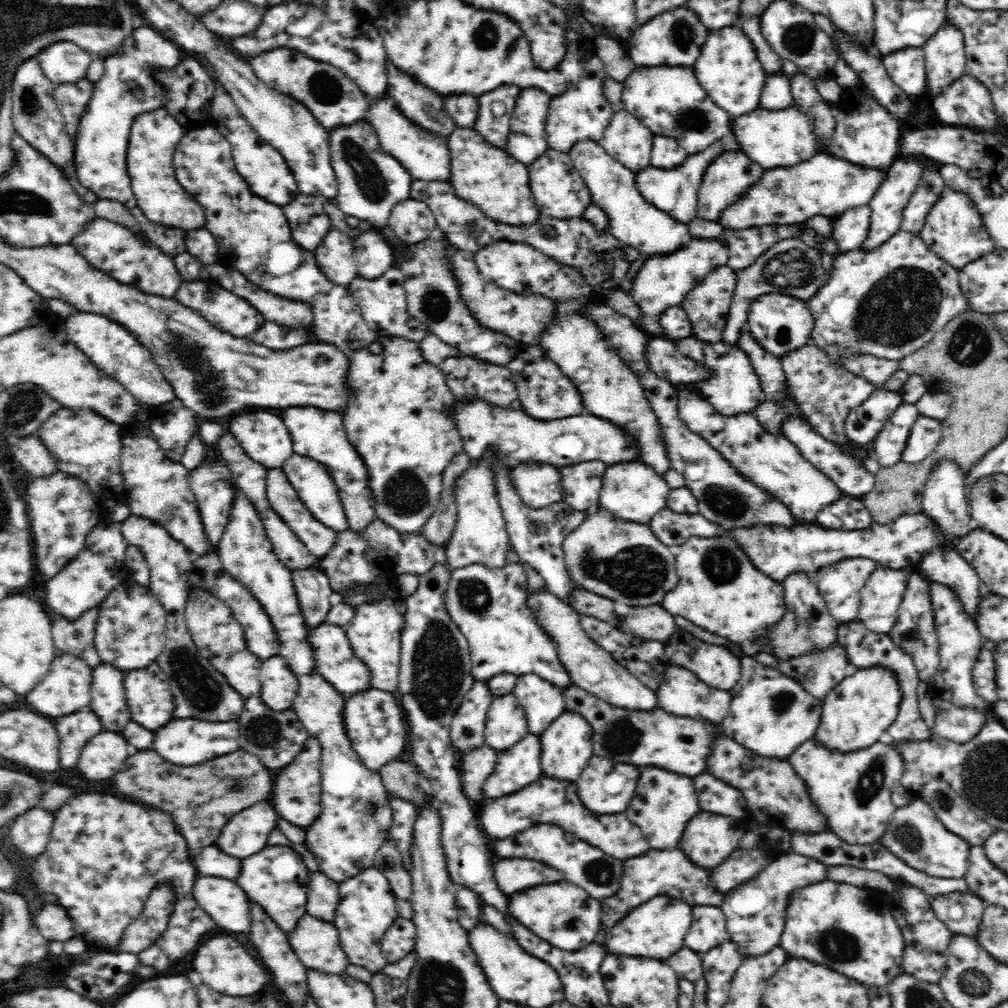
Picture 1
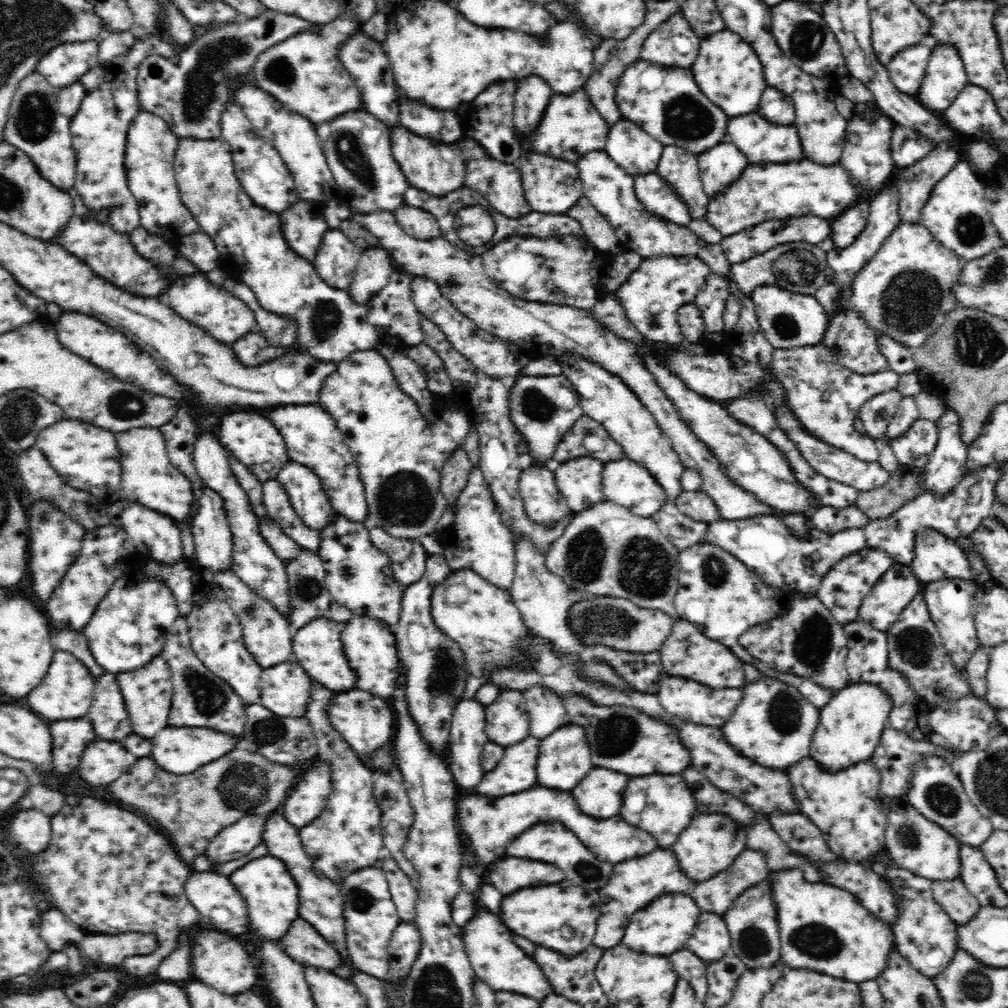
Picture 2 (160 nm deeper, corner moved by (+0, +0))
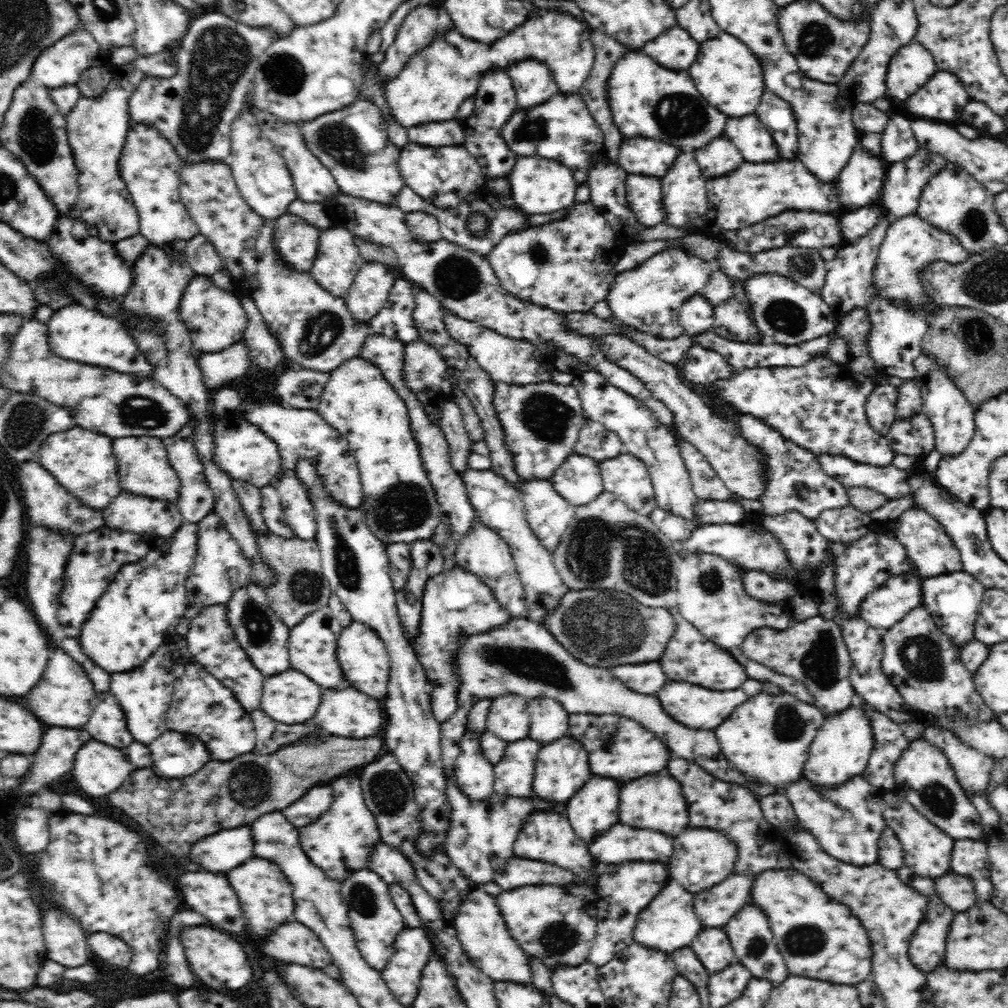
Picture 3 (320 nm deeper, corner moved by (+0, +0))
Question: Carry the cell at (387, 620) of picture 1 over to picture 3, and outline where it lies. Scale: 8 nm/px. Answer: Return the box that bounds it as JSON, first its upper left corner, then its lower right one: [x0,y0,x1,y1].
[338,621,391,699]

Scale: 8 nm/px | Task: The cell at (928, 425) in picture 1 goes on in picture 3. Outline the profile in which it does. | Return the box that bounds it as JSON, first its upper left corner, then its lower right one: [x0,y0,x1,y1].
[886,412,935,461]

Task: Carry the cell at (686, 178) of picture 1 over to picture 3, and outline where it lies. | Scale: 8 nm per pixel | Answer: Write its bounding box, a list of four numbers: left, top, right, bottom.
[626,173,666,227]

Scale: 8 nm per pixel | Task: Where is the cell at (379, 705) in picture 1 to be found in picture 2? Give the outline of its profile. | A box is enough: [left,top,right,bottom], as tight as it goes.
[328,690,395,759]

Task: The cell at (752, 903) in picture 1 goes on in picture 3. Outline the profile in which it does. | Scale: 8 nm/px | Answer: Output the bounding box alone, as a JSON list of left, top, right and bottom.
[725,903,788,984]

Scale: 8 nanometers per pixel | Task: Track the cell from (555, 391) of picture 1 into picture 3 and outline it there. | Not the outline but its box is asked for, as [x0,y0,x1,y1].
[492,382,586,482]

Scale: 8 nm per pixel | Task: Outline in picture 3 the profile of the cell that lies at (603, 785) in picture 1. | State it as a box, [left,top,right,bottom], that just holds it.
[566,776,618,844]

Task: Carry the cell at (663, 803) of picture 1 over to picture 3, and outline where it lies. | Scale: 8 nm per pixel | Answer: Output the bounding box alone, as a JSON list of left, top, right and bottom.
[620,774,688,837]

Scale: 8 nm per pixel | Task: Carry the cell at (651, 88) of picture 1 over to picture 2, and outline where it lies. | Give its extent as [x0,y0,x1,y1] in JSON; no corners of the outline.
[615,58,730,155]

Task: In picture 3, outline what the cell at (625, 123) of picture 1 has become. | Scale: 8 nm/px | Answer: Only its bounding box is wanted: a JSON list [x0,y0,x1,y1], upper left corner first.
[619,138,680,178]

